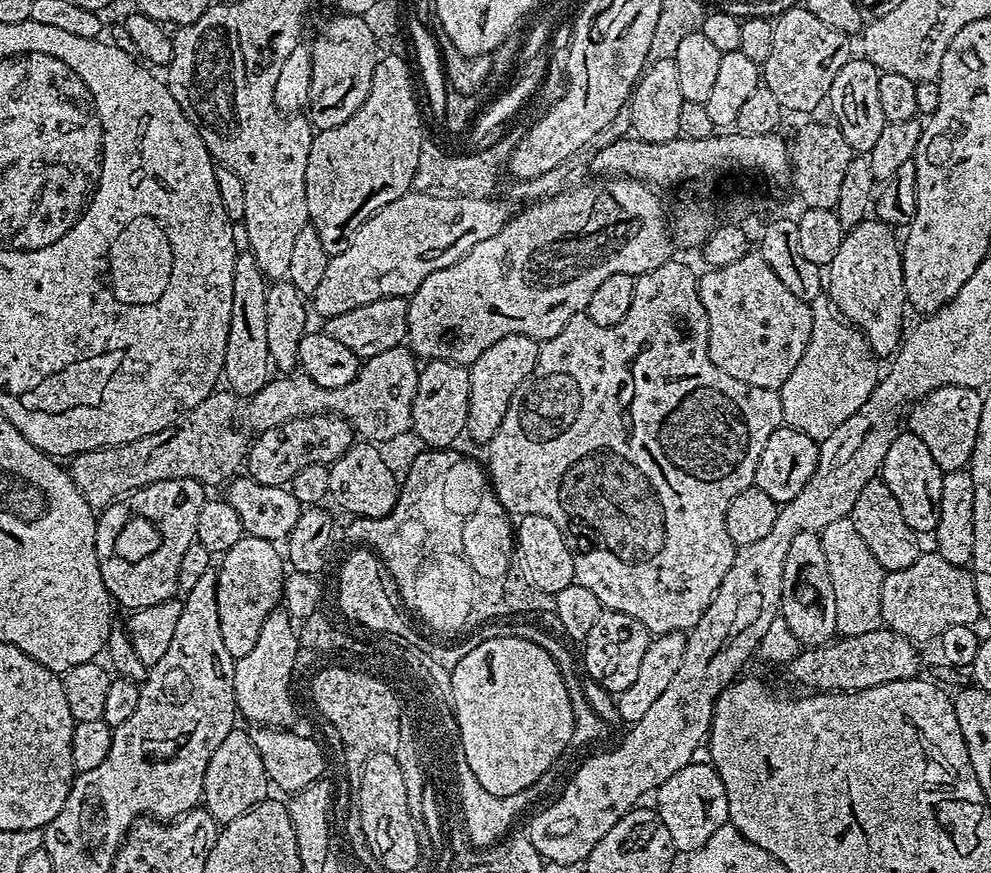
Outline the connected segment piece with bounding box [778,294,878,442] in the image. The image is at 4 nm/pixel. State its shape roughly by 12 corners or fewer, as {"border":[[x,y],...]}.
{"border":[[827,295],[778,389],[787,427],[830,438],[876,388],[877,357]]}

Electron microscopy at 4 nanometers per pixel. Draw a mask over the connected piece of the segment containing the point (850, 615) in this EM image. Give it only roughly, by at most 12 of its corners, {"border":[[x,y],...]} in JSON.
{"border":[[850,518],[819,533],[840,636],[881,627],[884,567]]}

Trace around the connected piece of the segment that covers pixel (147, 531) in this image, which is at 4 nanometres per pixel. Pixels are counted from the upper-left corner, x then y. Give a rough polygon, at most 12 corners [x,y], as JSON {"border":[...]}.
{"border":[[147,484],[99,513],[102,582],[127,610],[178,592],[205,485]]}

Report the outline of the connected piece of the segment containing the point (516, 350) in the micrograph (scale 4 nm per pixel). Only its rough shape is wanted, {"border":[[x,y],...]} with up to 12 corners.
{"border":[[498,338],[468,368],[467,439],[498,434],[540,344]]}

